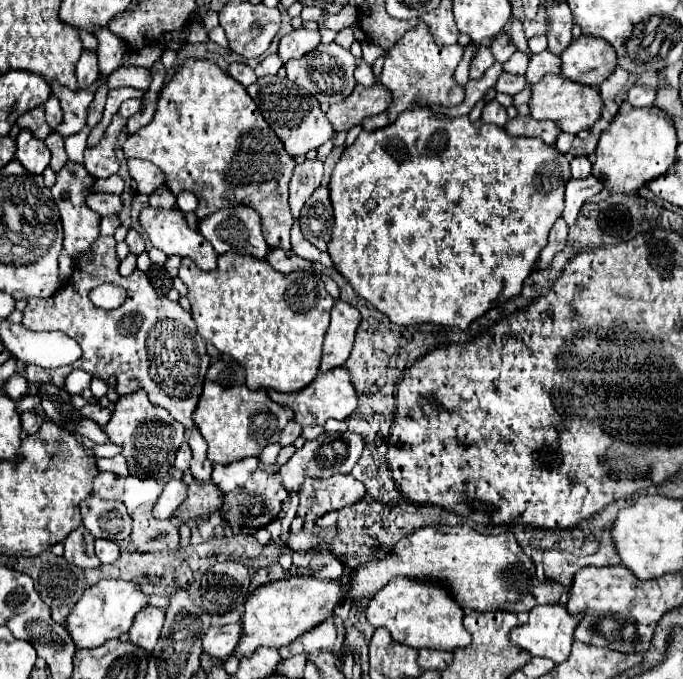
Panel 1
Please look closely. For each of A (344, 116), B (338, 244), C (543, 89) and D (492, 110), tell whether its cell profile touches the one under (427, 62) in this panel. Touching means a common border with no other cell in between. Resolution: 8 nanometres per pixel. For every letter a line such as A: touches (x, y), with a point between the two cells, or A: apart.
A: touches (389, 93)
B: touches (406, 111)
C: apart
D: apart

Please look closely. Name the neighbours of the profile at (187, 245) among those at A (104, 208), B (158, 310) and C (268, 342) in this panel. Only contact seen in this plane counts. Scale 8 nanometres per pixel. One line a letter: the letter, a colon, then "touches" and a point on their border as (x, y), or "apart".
A: apart
B: apart
C: touches (201, 268)

